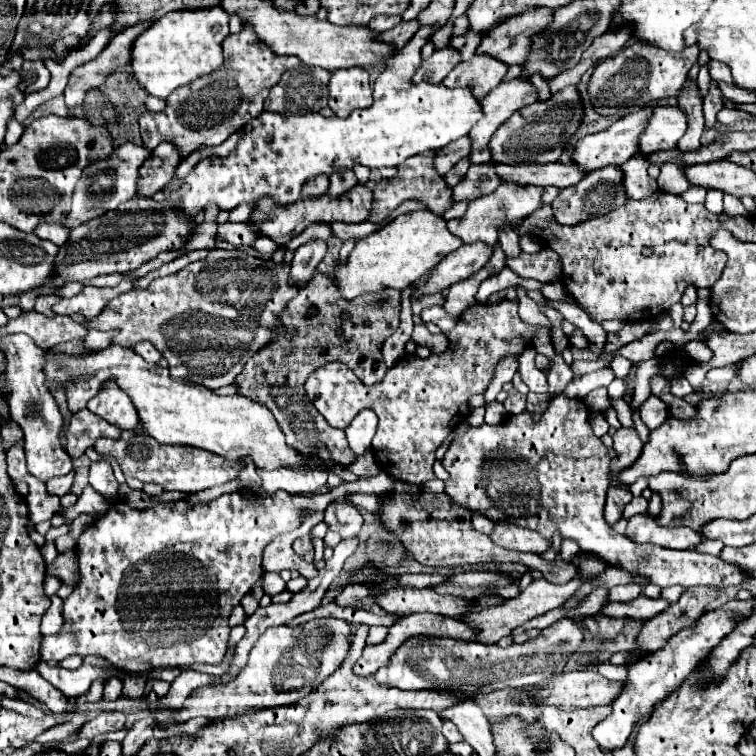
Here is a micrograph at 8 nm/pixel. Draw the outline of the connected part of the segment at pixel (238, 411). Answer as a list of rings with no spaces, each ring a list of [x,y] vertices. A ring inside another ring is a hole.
[[[110,345],[98,353],[80,355],[76,359],[52,359],[46,357],[46,385],[62,383],[68,393],[68,409],[78,413],[86,407],[90,397],[100,391],[102,383],[110,377],[116,377],[116,383],[130,395],[132,403],[138,409],[140,421],[150,437],[158,443],[166,445],[190,445],[198,449],[206,449],[218,453],[226,459],[240,459],[250,455],[256,467],[278,469],[278,467],[294,467],[306,469],[308,453],[294,451],[294,447],[286,445],[286,437],[278,427],[274,415],[262,407],[260,403],[246,399],[244,395],[218,395],[212,389],[206,389],[198,383],[190,383],[188,379],[172,379],[168,369],[158,363],[144,361],[132,349],[124,349],[118,345]],[[78,375],[92,375],[90,381],[82,381],[72,385],[70,379]]]

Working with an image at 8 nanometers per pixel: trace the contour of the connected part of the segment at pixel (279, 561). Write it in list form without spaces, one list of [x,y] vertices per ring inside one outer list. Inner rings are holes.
[[[310,515],[310,519],[306,519],[306,523],[299,529],[288,532],[286,535],[278,535],[278,539],[274,539],[266,551],[264,551],[264,561],[262,561],[262,567],[264,571],[272,571],[272,573],[278,573],[278,571],[296,570],[302,577],[306,579],[312,579],[318,575],[318,569],[314,567],[314,563],[306,563],[304,559],[300,559],[294,549],[292,549],[292,543],[297,536],[309,535],[311,529],[322,521],[322,515]]]

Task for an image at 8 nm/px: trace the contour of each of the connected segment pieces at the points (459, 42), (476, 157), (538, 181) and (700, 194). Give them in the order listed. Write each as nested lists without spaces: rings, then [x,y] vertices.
[[[468,31],[468,33],[460,35],[460,37],[452,37],[450,45],[456,47],[462,53],[462,59],[470,59],[474,55],[474,51],[478,49],[482,37],[484,37],[482,31]]]
[[[512,79],[512,81],[502,81],[494,91],[490,91],[482,99],[482,109],[484,115],[470,131],[472,137],[472,153],[470,159],[472,163],[484,163],[492,161],[490,155],[490,135],[509,119],[512,114],[524,107],[538,101],[538,91],[528,79]]]
[[[532,163],[532,165],[500,165],[496,173],[504,181],[516,181],[516,183],[530,183],[530,185],[556,185],[556,187],[570,187],[578,183],[578,179],[586,177],[588,171],[582,169],[578,163]]]
[[[690,187],[690,189],[682,195],[682,199],[686,199],[688,203],[704,203],[704,199],[706,199],[706,189],[704,189],[704,187]]]

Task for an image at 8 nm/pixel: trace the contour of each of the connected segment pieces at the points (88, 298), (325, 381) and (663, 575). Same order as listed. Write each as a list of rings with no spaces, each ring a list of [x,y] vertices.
[[[124,279],[115,287],[84,287],[82,293],[78,293],[72,299],[60,299],[52,309],[60,315],[72,315],[72,313],[84,313],[86,317],[96,317],[98,311],[104,309],[109,301],[133,289],[136,279]]]
[[[502,299],[500,303],[494,305],[492,303],[472,305],[460,315],[458,325],[446,333],[450,339],[450,351],[446,355],[430,355],[426,359],[416,355],[406,355],[394,367],[388,369],[386,377],[380,383],[374,383],[370,387],[364,385],[360,379],[356,379],[354,373],[342,363],[326,363],[306,379],[304,389],[312,405],[324,415],[324,419],[332,427],[338,429],[346,429],[362,409],[372,409],[380,419],[372,447],[382,471],[386,471],[398,481],[406,481],[422,487],[426,481],[436,479],[436,473],[432,469],[436,461],[436,449],[444,443],[444,439],[452,433],[452,429],[458,423],[468,419],[468,399],[476,393],[486,393],[500,359],[520,357],[524,349],[532,349],[534,347],[532,341],[538,329],[540,325],[528,325],[520,319],[516,301]]]
[[[556,395],[550,399],[546,413],[542,415],[540,423],[534,423],[528,413],[510,415],[498,425],[482,425],[478,429],[470,429],[466,435],[456,437],[442,463],[450,473],[446,481],[446,493],[464,507],[482,511],[490,519],[506,519],[526,529],[540,533],[546,541],[552,541],[554,535],[560,535],[562,541],[570,539],[578,543],[582,551],[590,551],[606,559],[612,567],[624,569],[630,575],[644,577],[648,583],[658,587],[738,587],[742,581],[742,573],[736,565],[724,563],[720,557],[704,555],[694,549],[666,549],[652,543],[634,543],[626,535],[612,531],[612,527],[604,521],[604,505],[606,505],[606,491],[608,491],[608,467],[614,459],[616,451],[604,447],[604,443],[592,433],[590,427],[590,411],[580,399],[568,399],[566,395]]]

